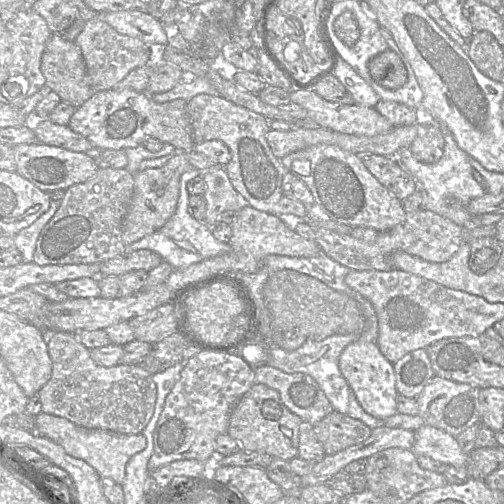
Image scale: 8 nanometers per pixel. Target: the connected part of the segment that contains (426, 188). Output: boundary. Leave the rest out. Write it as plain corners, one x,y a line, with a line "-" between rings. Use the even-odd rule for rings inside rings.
438,124
444,137
444,153
436,163
423,163
418,161
409,148
402,150
395,157
397,162
415,179
418,189
426,194
426,210
433,211
432,206
447,198
456,198
461,204
465,204
465,222
470,223
471,213
467,206
469,202
481,197
486,191
479,185
472,175
472,166
469,155
457,145
453,134
441,124

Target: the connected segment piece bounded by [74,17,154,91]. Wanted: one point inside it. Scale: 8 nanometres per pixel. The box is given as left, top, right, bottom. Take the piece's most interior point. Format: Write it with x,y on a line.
109,56

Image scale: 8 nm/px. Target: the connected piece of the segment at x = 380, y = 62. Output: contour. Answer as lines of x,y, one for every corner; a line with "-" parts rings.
390,48
370,58
368,70
377,84
390,90
398,90
407,82
406,67
402,59

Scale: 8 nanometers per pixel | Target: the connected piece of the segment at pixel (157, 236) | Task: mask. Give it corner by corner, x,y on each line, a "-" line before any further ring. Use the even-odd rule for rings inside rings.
191,169
182,174
180,179
180,195
175,214
166,222
164,226
154,233
126,246
126,252
137,250
150,250
162,258
163,261
171,264
174,270
186,268
192,264
213,258
229,252
229,246
216,240
211,232
211,228
204,222
194,219
189,211
189,193
187,185
190,181
202,175
197,169

